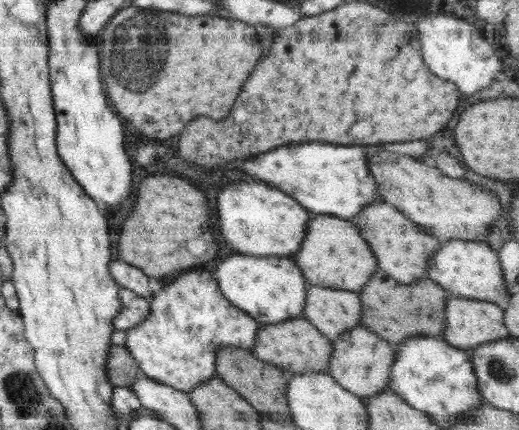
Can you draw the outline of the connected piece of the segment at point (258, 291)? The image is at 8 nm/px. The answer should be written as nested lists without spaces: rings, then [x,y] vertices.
[[[232,255],[220,263],[216,273],[222,295],[251,315],[260,327],[303,317],[308,285],[292,257]]]

